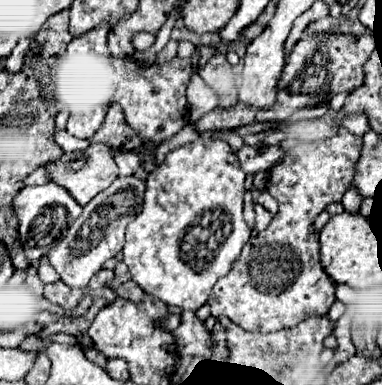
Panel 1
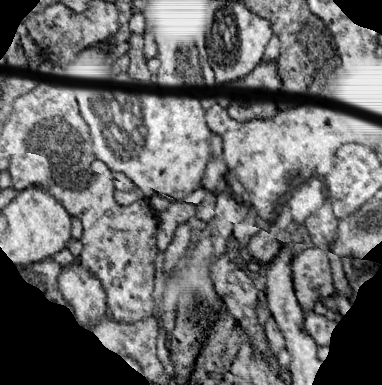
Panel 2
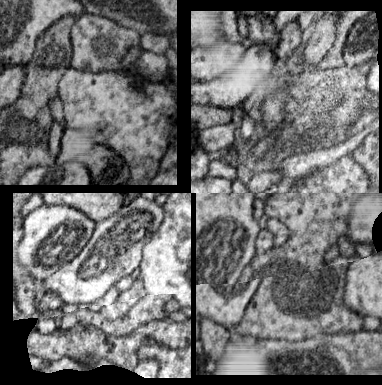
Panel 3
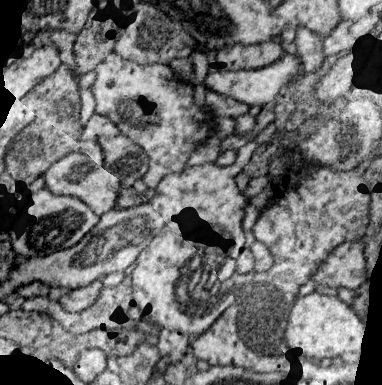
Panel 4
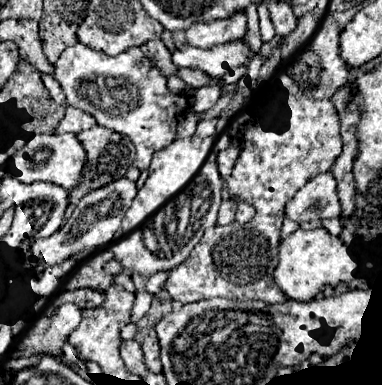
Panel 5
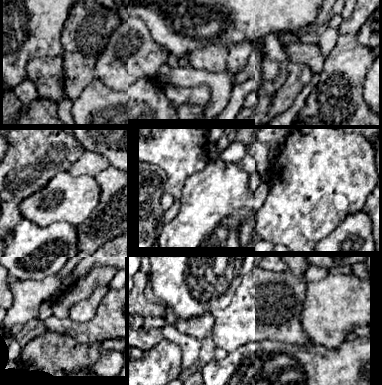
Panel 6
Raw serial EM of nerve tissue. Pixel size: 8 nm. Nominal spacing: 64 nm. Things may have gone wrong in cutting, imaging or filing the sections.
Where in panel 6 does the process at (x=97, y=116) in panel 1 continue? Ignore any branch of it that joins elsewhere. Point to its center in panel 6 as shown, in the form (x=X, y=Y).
(x=90, y=164)

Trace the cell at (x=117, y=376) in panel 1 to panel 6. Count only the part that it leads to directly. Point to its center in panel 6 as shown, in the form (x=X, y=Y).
(x=111, y=365)

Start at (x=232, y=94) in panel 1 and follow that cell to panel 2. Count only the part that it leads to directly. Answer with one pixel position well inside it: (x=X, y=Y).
(x=263, y=247)

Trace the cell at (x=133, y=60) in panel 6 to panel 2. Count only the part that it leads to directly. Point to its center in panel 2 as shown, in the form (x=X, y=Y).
(x=358, y=176)

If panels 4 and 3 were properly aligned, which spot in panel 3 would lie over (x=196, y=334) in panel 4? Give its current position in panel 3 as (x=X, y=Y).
(x=234, y=312)

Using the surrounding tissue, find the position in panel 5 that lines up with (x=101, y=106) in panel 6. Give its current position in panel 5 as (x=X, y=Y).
(x=80, y=73)

